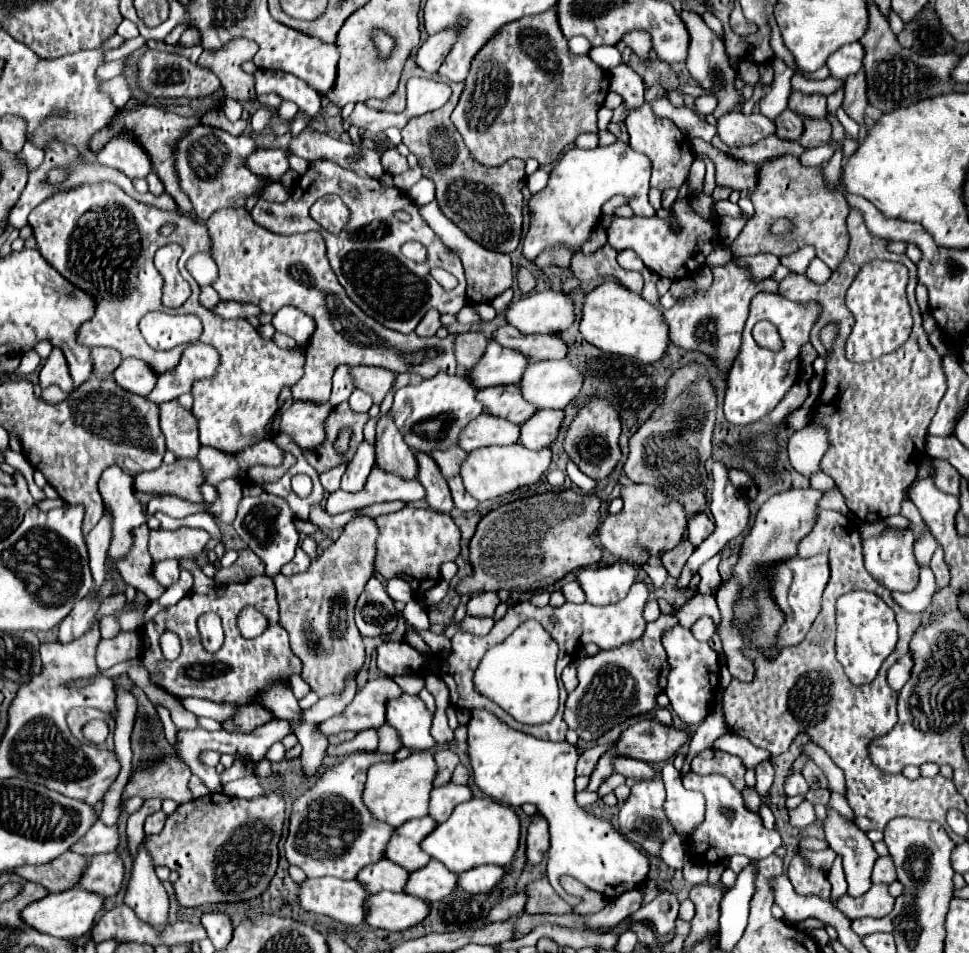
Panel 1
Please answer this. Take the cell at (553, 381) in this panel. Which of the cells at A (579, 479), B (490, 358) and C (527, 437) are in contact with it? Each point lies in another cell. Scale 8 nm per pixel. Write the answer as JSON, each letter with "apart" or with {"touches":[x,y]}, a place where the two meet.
{"A":"apart","B":{"touches":[522,373]},"C":{"touches":[549,408]}}

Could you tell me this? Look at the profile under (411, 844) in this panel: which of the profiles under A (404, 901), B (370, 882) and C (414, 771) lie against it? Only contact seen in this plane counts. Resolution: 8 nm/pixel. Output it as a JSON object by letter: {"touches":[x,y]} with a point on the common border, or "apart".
{"A":"apart","B":{"touches":[396,864]},"C":{"touches":[410,819]}}

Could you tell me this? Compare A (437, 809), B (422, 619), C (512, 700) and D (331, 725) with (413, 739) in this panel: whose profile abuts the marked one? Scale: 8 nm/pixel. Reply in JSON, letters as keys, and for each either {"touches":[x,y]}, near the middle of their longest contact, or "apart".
{"A":"apart","B":"apart","C":"apart","D":{"touches":[384,705]}}

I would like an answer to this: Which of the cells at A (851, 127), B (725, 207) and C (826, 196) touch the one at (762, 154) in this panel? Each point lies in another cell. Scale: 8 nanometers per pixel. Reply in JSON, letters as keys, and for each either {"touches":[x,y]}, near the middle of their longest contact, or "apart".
{"A":"apart","B":"apart","C":{"touches":[780,156]}}

